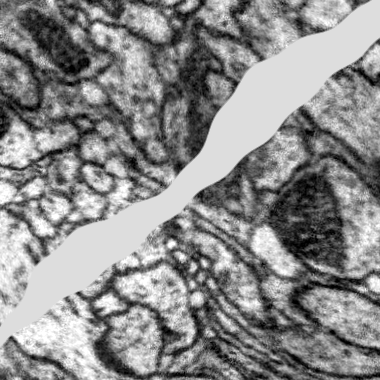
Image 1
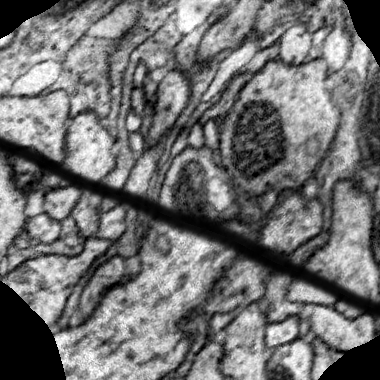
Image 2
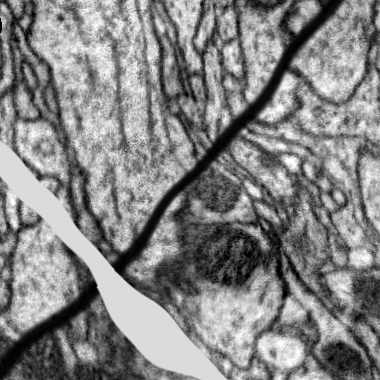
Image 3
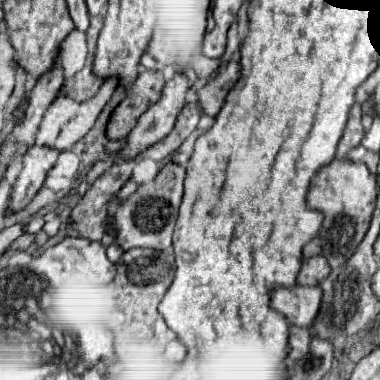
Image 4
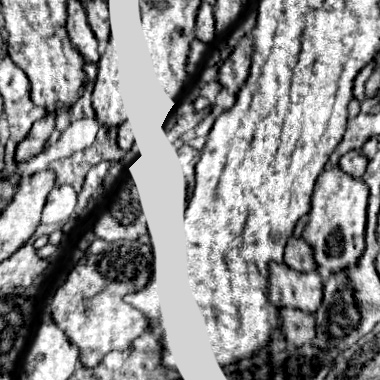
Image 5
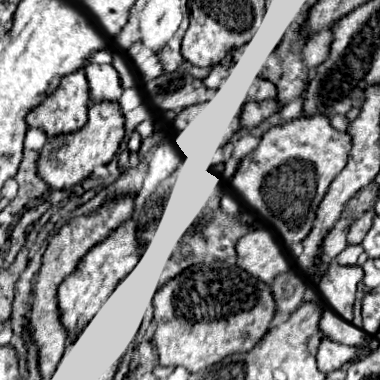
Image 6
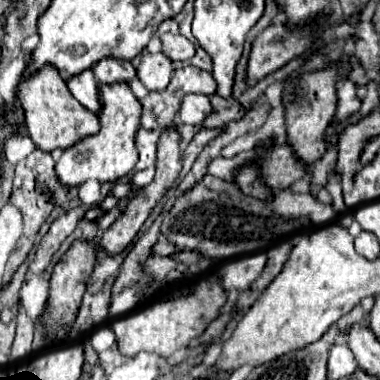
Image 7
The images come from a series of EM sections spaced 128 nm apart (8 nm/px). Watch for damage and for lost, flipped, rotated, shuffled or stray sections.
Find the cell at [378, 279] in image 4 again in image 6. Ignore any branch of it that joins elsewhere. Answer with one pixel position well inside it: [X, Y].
[378, 272]

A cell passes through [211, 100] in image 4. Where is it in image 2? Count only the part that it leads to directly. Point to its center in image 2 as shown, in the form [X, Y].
[107, 275]

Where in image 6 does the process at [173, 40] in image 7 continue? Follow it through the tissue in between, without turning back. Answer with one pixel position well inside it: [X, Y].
[150, 63]

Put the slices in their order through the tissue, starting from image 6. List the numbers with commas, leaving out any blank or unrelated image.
6, 1, 7, 2, 3, 5, 4

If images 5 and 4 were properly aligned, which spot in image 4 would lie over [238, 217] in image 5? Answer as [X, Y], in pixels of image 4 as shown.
[233, 231]

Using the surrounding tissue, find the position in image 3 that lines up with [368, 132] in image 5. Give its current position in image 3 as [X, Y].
[28, 139]

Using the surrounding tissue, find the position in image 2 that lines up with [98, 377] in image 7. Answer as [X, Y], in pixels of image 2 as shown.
[327, 29]

